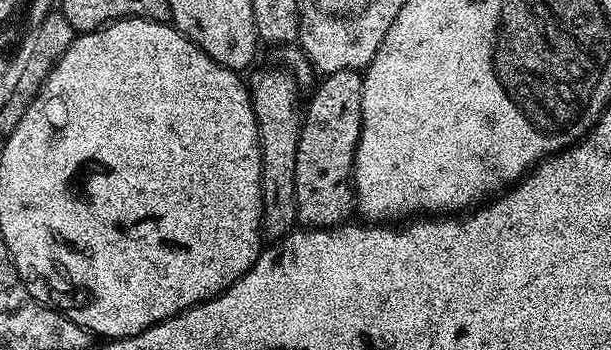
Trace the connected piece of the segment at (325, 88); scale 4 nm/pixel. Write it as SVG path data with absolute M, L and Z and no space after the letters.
M344 69L322 76L321 86L313 93L309 106L304 106L299 147L295 151L295 203L297 220L302 226L311 229L336 227L350 220L355 213L355 194L353 192L353 164L355 151L361 134L361 92L362 74L356 69Z

